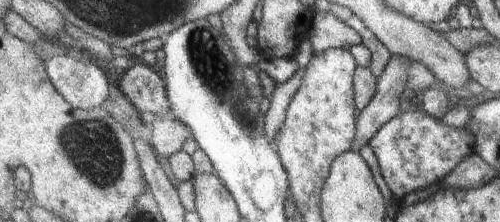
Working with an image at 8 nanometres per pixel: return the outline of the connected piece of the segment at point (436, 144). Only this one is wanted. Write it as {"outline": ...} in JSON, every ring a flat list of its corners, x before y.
{"outline":[[420,108,414,112,400,112,398,116,392,117,374,133,369,145,373,148,381,172,380,180,386,183,390,196,397,201,409,192,440,182,463,158,474,152,473,136,465,126,461,129,446,126,439,118,427,115]]}

